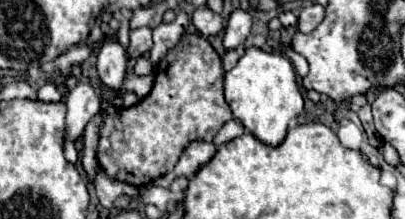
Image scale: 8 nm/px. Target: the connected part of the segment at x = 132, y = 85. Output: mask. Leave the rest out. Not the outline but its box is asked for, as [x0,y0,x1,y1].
[125,75,155,99]

